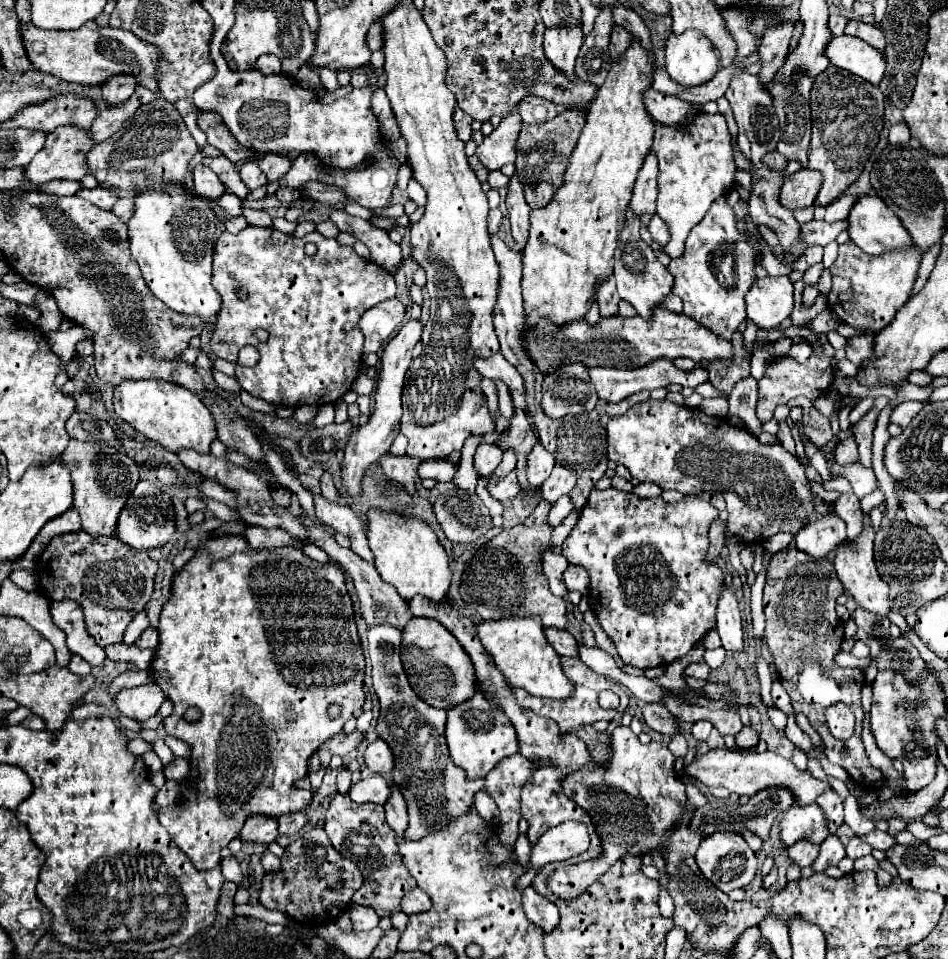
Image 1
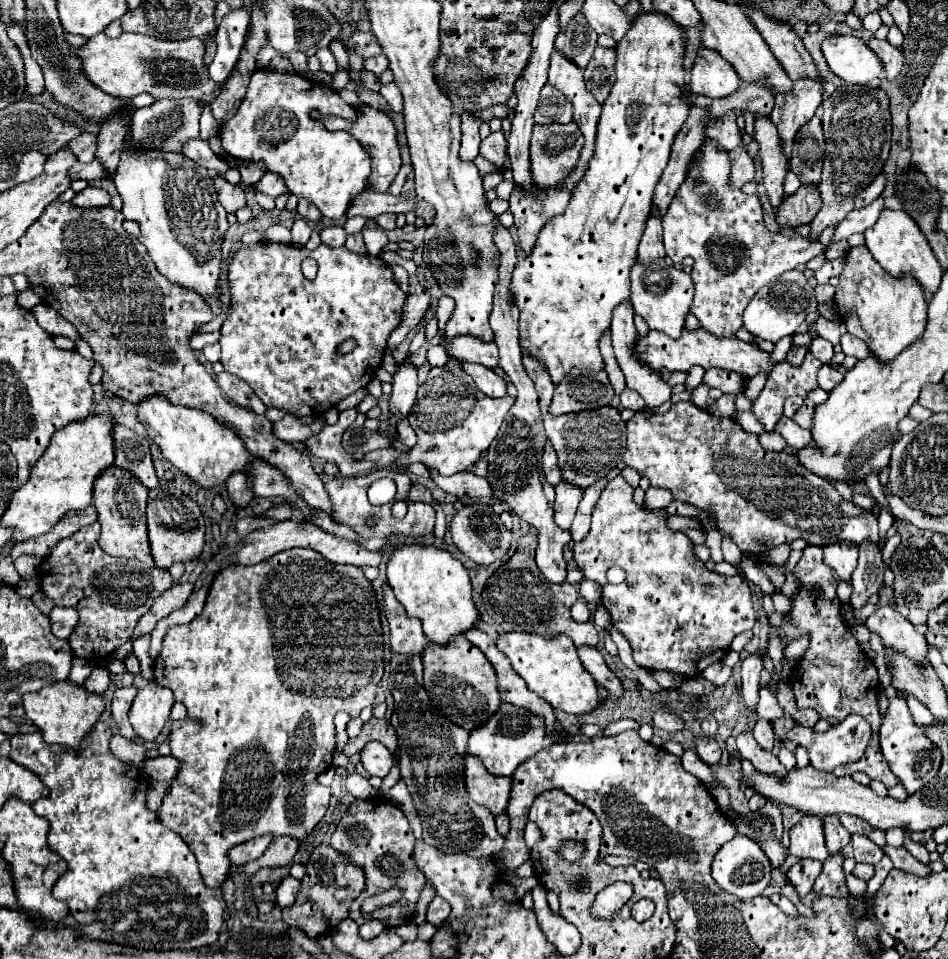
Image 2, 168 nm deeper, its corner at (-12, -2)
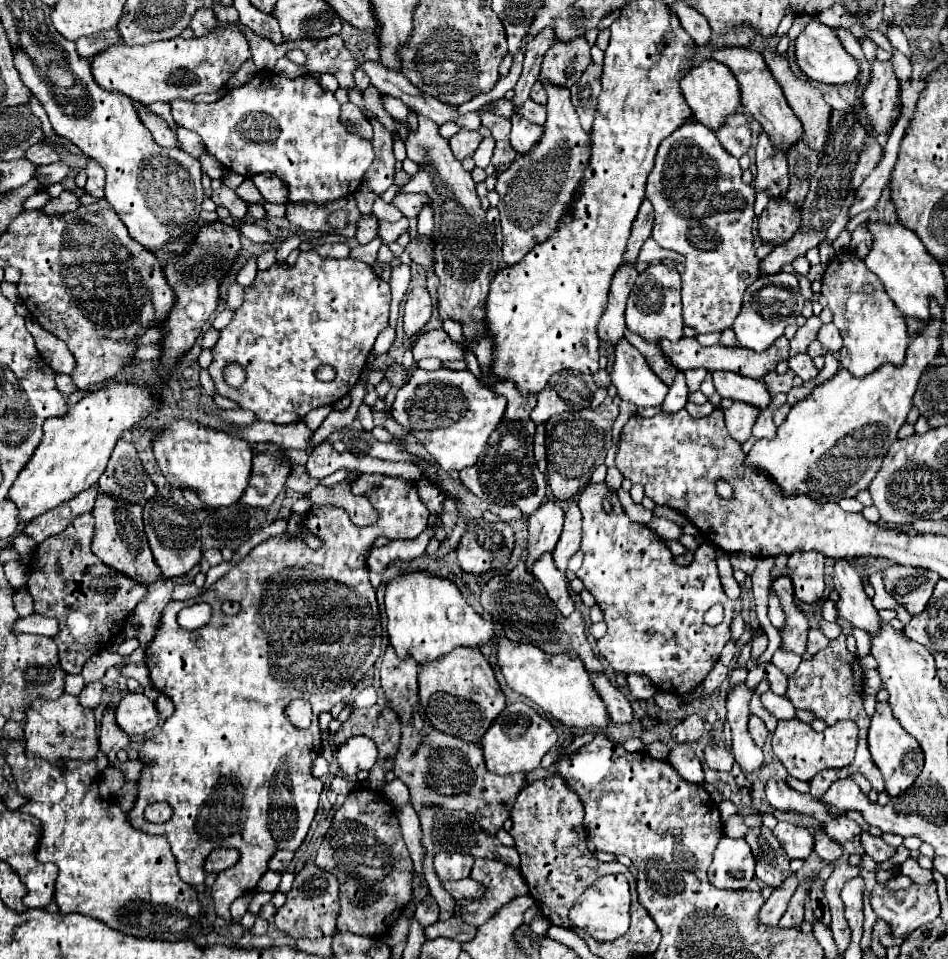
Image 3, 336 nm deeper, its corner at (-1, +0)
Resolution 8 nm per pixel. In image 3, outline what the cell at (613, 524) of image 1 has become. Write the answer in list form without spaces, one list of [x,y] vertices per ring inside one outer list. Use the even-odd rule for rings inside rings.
[[[589,483],[579,495],[579,509],[583,513],[581,551],[585,559],[581,569],[577,571],[577,577],[585,583],[585,589],[595,597],[607,623],[607,635],[597,641],[599,653],[609,661],[609,665],[615,671],[621,671],[625,675],[647,675],[659,691],[673,695],[685,695],[693,691],[697,685],[703,683],[705,673],[709,673],[709,669],[719,659],[725,643],[731,639],[729,625],[733,617],[741,615],[743,611],[741,599],[727,599],[727,595],[723,593],[715,565],[715,545],[705,541],[694,553],[693,563],[687,567],[677,565],[665,539],[651,531],[647,525],[631,521],[623,511],[617,493],[611,491],[605,483]],[[605,499],[613,503],[611,515],[605,515],[603,511]],[[715,603],[723,603],[725,619],[717,627],[711,627],[705,623],[703,615]]]

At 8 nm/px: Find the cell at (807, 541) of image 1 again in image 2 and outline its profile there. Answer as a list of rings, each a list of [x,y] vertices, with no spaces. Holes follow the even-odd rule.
[[[838,543],[824,547],[824,563],[832,567],[840,581],[850,581],[858,565],[858,549],[850,543]]]

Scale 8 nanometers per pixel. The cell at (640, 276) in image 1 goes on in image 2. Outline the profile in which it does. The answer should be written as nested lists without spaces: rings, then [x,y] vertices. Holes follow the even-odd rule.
[[[636,263],[630,273],[630,279],[632,279],[630,301],[632,301],[634,313],[638,313],[648,323],[650,329],[662,331],[662,333],[678,339],[684,329],[684,319],[690,311],[694,283],[688,273],[684,275],[684,271],[678,271],[678,275],[668,275],[668,273],[670,271],[652,271],[650,267]]]

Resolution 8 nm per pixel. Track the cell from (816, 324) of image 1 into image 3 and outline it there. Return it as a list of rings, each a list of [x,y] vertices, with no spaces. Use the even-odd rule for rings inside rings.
[[[783,335],[779,337],[769,349],[765,351],[753,351],[753,349],[741,349],[741,347],[725,347],[725,345],[713,345],[713,347],[703,347],[695,337],[681,337],[677,343],[671,343],[671,341],[665,341],[661,339],[659,341],[659,347],[665,355],[665,359],[681,369],[681,371],[687,371],[687,369],[697,369],[697,367],[703,367],[707,371],[733,371],[733,373],[741,373],[749,379],[761,379],[765,373],[771,373],[775,371],[777,363],[781,359],[787,359],[789,357],[789,339]]]

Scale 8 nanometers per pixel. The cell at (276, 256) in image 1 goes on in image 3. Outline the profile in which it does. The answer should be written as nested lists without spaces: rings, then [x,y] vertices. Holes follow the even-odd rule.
[[[305,251],[299,255],[295,265],[283,261],[271,265],[265,271],[257,271],[253,285],[243,287],[243,291],[243,305],[235,309],[231,323],[219,331],[219,341],[213,347],[209,375],[213,377],[219,395],[229,397],[243,409],[253,411],[259,421],[301,421],[311,409],[319,405],[333,405],[337,399],[345,397],[359,379],[377,335],[389,325],[389,285],[373,271],[373,267],[351,257],[333,259],[321,257],[317,251]],[[231,363],[241,365],[247,373],[245,383],[239,389],[229,387],[223,379],[223,371]],[[325,363],[331,363],[335,369],[335,379],[327,383],[315,377],[317,367]]]

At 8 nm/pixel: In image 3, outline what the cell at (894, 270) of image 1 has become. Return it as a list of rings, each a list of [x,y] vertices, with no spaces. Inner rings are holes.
[[[851,251],[837,253],[823,273],[821,295],[827,297],[827,307],[833,313],[833,323],[843,337],[839,361],[841,367],[849,369],[855,377],[865,377],[883,363],[903,363],[909,345],[905,315],[897,309],[897,305],[893,305],[889,297],[875,297],[873,273],[869,273],[863,259]]]

